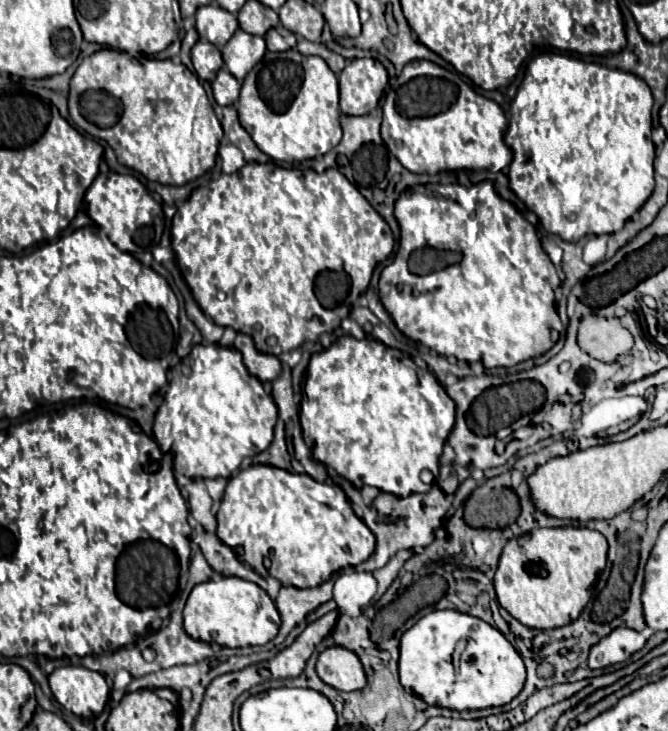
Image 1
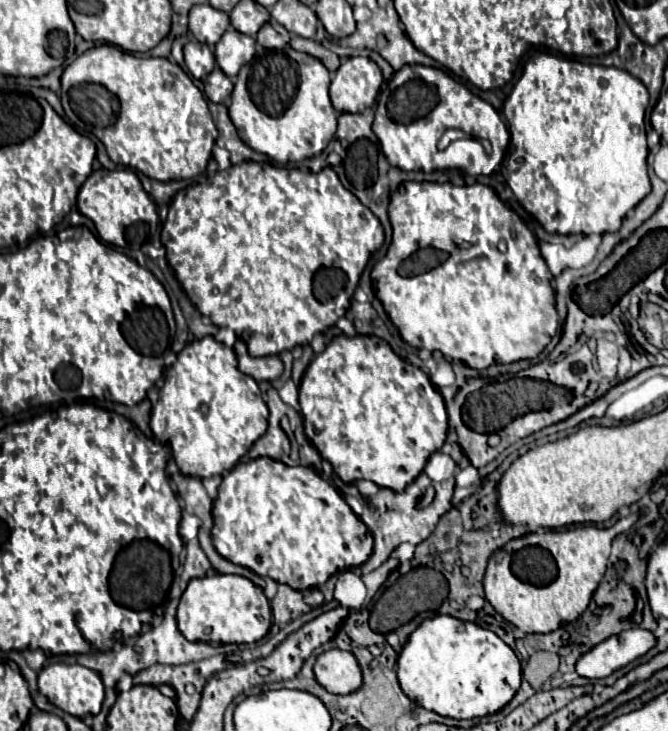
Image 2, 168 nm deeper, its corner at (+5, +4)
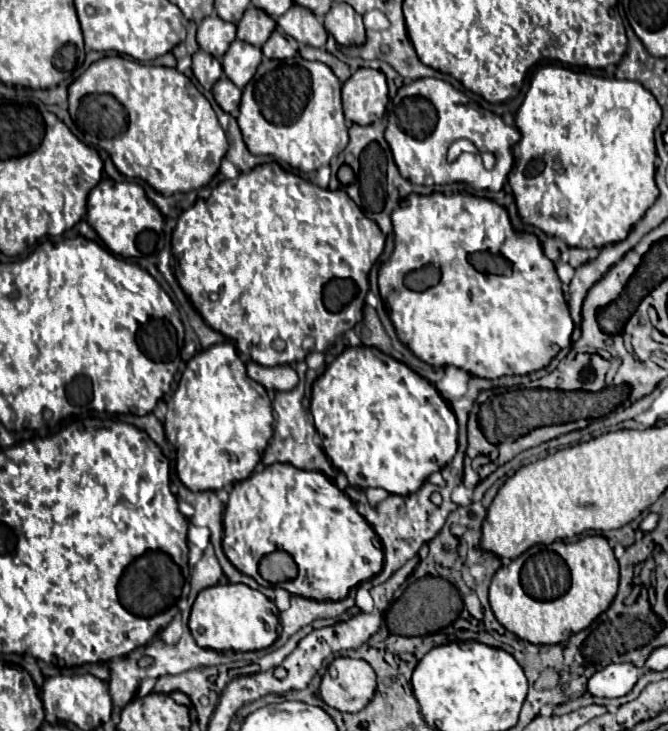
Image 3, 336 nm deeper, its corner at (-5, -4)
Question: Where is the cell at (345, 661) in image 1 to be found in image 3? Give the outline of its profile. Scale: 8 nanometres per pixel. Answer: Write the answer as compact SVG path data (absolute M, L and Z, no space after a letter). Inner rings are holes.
M336 658L322 676L322 700L340 712L360 712L376 692L376 674L364 660ZM332 672L336 672L336 678Z

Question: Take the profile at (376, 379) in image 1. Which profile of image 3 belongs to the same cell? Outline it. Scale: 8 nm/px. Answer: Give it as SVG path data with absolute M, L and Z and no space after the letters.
M346 348L314 382L310 412L326 456L340 472L346 474L352 486L362 490L374 486L398 496L414 494L432 472L450 464L458 448L456 416L438 390L406 364L394 360L378 348Z

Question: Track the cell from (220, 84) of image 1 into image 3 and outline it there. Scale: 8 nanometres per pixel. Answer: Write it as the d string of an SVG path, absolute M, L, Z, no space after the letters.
M222 76L222 78L214 84L212 94L214 94L214 100L218 102L218 106L220 106L224 112L236 114L242 92L240 92L240 88L236 88L226 76Z

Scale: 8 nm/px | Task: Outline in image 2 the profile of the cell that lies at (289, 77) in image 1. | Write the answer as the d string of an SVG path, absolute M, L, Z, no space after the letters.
M258 46L256 56L244 64L236 76L232 104L228 108L230 120L234 122L244 144L248 144L252 150L262 152L282 164L298 162L320 154L336 134L336 110L330 102L328 88L330 72L314 56L298 52L292 46L286 46L284 50L266 50Z

